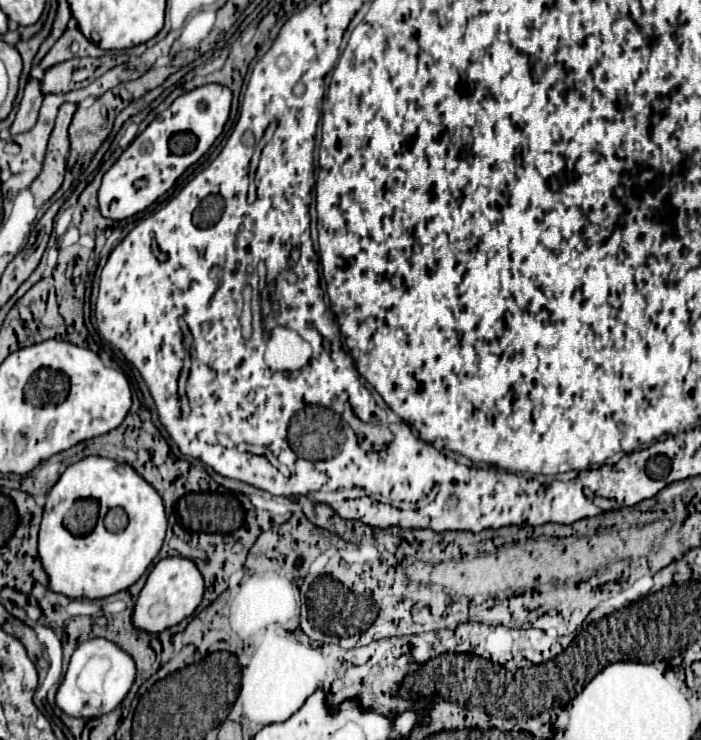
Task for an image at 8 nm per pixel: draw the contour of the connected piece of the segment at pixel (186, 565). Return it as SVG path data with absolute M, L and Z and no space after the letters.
M180 556L164 558L152 568L144 588L138 594L138 600L132 610L132 624L134 628L150 634L164 632L182 622L184 618L188 618L198 608L202 594L204 594L204 580L194 562Z

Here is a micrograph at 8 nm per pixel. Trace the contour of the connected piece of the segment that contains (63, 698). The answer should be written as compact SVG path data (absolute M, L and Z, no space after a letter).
M92 638L82 642L68 664L64 680L56 692L56 704L76 718L98 718L120 706L128 690L132 688L136 676L134 660L130 654L120 650L114 642L106 638Z

